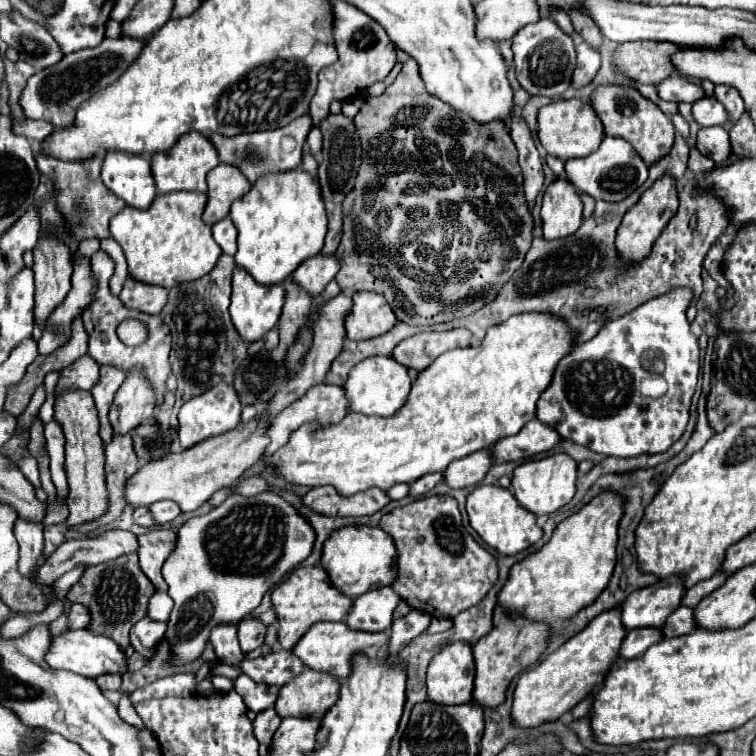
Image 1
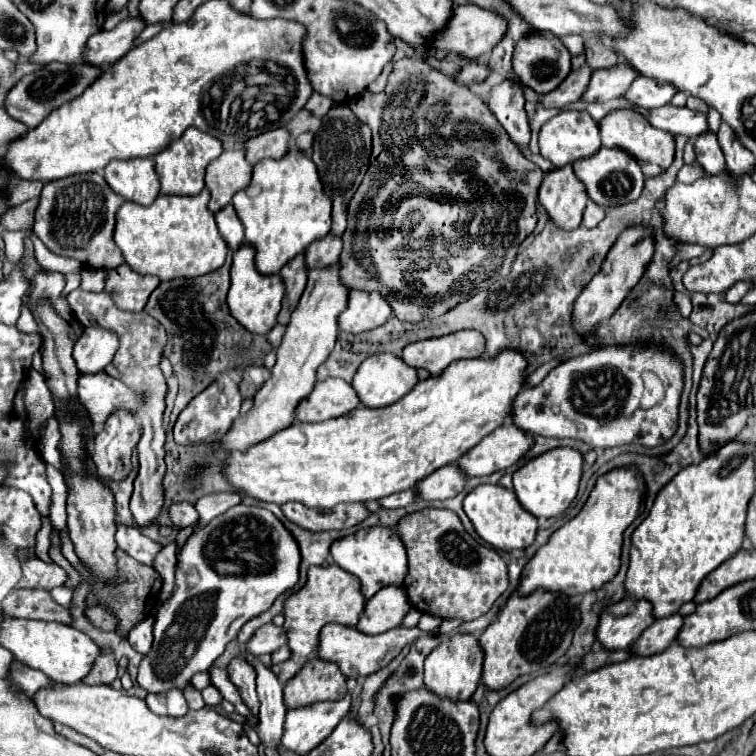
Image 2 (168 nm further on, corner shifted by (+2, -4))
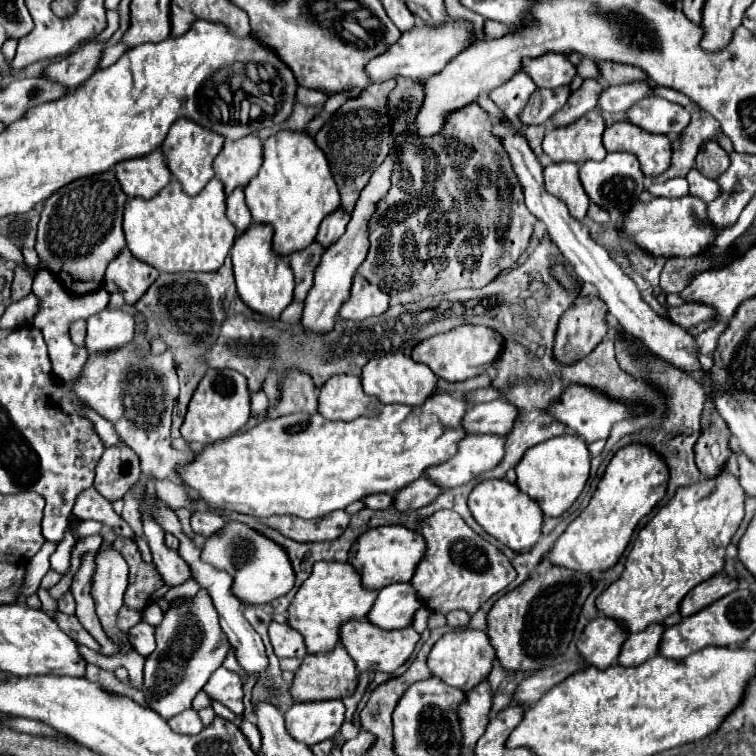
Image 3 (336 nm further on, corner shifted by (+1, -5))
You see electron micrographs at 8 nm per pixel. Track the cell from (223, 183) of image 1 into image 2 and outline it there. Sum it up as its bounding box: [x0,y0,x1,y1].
[206,149,252,213]

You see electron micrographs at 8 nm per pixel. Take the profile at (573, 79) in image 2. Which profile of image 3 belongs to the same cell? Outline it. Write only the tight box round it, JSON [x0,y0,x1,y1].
[519,86,569,126]

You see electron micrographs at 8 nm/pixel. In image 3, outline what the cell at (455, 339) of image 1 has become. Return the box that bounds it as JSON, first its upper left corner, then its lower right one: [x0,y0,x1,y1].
[411,324,503,382]

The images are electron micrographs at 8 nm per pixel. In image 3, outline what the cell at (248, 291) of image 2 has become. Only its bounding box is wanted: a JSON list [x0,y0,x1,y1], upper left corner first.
[231,222,295,318]

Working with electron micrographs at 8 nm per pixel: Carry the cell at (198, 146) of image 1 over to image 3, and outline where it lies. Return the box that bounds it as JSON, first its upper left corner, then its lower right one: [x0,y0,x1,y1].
[161,120,225,196]

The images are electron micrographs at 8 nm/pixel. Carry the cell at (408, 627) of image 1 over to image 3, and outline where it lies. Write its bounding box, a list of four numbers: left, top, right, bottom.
[285,700,345,746]

